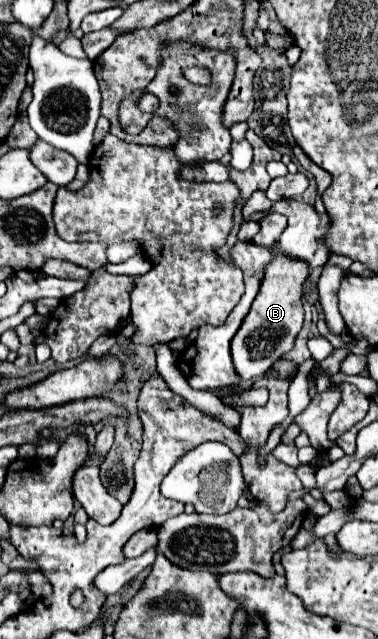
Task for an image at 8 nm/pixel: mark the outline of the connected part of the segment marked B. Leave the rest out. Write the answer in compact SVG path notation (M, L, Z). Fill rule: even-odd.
M280 256L272 260L264 272L260 292L244 318L244 324L232 338L232 360L240 380L256 380L266 374L266 370L280 360L294 344L296 334L304 322L302 308L302 284L308 276L308 268L300 260L288 260Z

